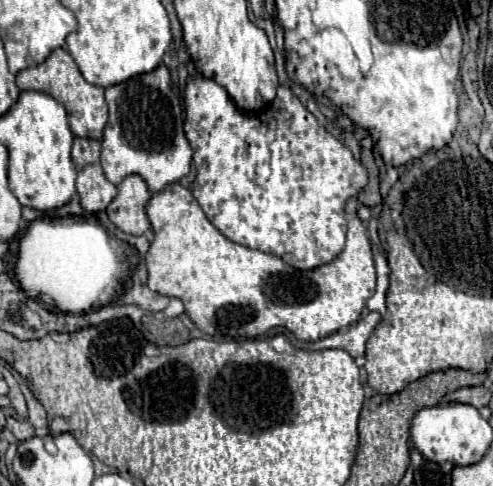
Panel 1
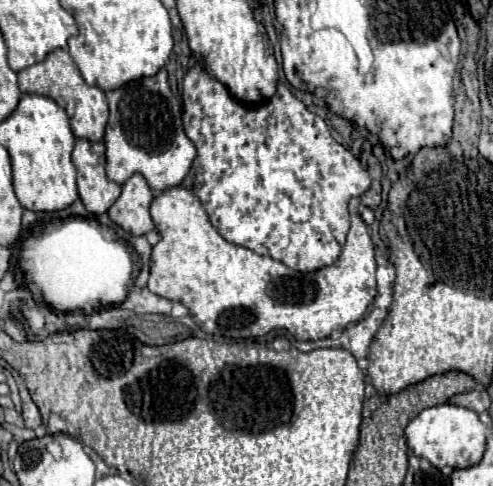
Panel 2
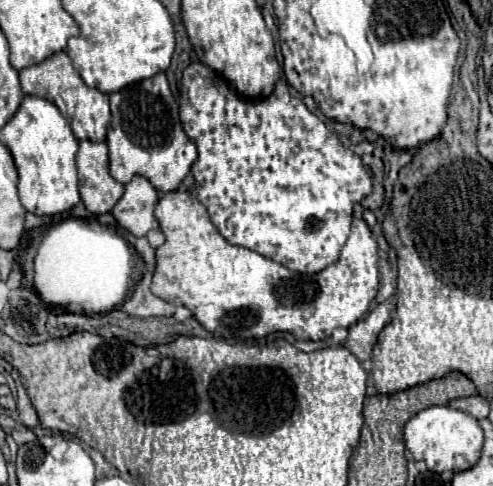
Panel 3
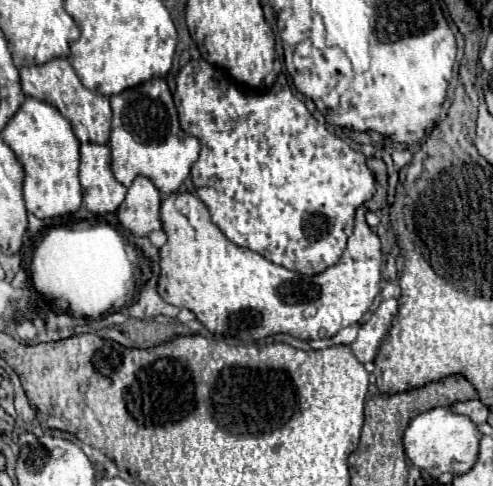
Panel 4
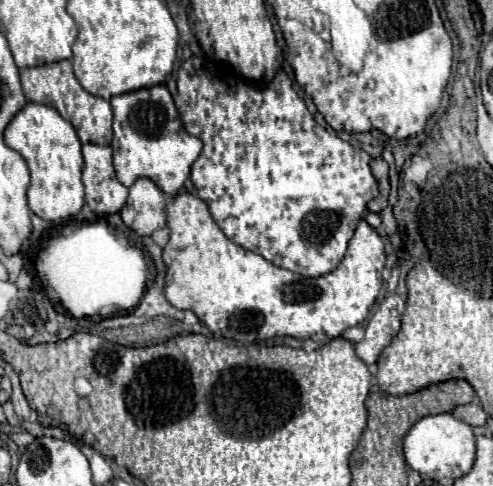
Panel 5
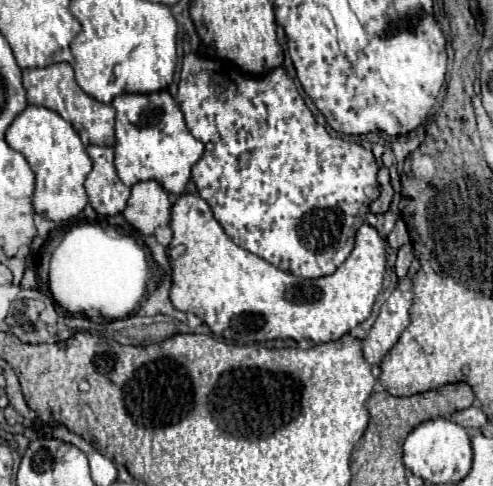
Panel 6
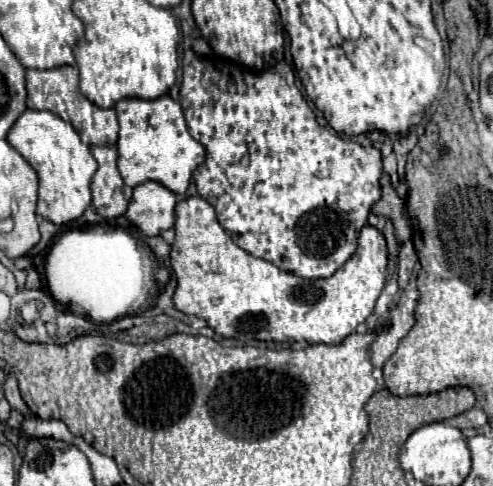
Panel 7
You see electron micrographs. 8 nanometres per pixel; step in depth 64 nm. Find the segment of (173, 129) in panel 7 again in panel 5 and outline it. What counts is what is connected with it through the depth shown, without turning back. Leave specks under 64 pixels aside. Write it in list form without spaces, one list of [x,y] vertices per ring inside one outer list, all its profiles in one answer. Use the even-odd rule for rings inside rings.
[[[160,84],[150,90],[126,92],[114,96],[110,104],[114,104],[112,150],[118,180],[124,186],[132,186],[138,178],[150,178],[162,192],[176,196],[190,176],[192,162],[202,152],[202,142],[184,130],[168,88]]]

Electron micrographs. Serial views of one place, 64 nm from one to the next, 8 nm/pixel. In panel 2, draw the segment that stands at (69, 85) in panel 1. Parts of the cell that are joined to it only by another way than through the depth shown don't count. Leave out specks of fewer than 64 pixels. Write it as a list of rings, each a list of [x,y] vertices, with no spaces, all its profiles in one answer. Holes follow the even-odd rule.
[[[66,50],[50,52],[46,56],[46,60],[20,70],[18,72],[18,84],[20,84],[20,90],[24,94],[48,96],[56,104],[63,107],[68,112],[70,126],[72,126],[72,132],[76,134],[76,138],[86,138],[86,140],[92,140],[92,142],[100,142],[104,138],[104,128],[106,128],[108,122],[106,94],[100,88],[88,86],[84,82],[84,78],[80,76],[78,68],[74,66],[74,62],[72,62],[72,58]]]

